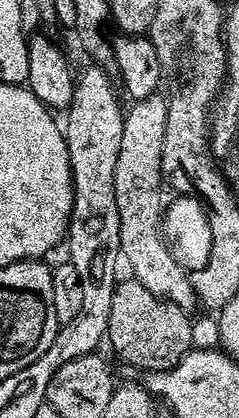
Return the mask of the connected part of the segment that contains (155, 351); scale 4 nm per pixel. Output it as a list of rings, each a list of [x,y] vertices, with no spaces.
[[[132,276],[122,277],[113,289],[111,296],[111,320],[107,335],[108,345],[113,345],[113,350],[129,366],[137,370],[152,372],[154,370],[170,370],[183,360],[183,356],[194,349],[193,326],[189,323],[190,315],[183,308],[171,304],[167,299],[155,296],[148,288],[143,288],[139,280]]]

